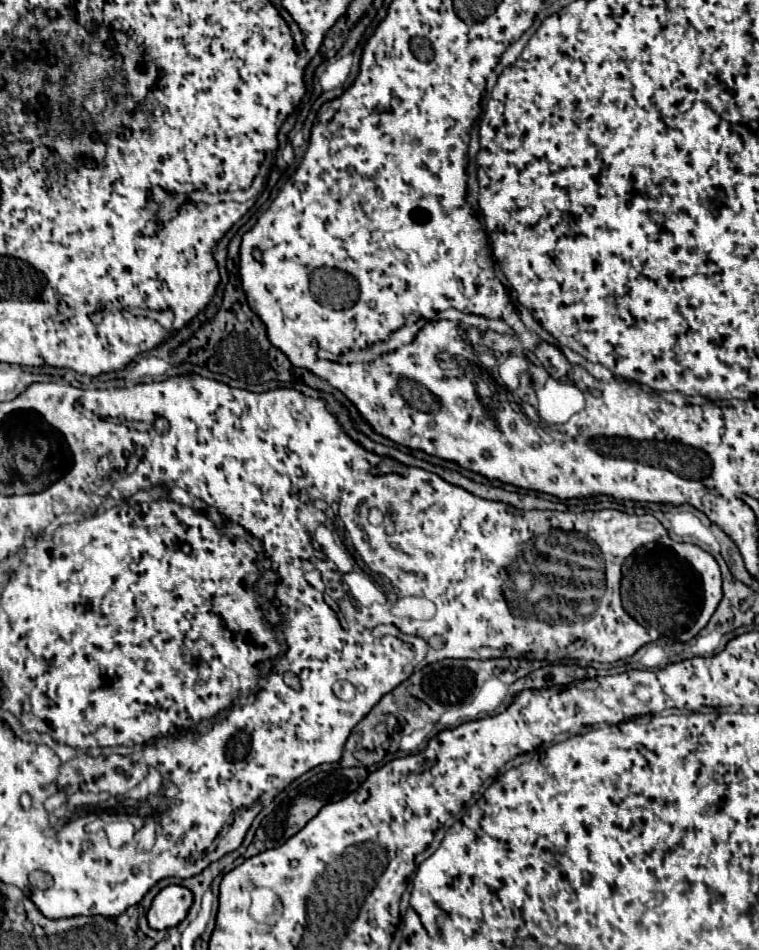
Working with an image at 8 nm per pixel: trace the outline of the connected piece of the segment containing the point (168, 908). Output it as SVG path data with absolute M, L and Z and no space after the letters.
M169 885L159 891L159 895L153 899L147 921L151 929L169 929L179 925L193 903L193 893L181 885Z

